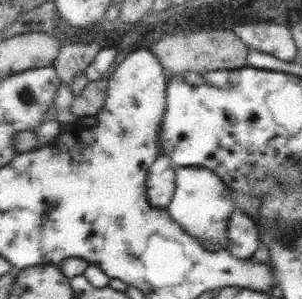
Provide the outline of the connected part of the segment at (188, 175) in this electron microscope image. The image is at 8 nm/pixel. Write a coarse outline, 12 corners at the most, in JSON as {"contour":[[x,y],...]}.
{"contour":[[175,167],[167,215],[207,251],[227,249],[237,205],[205,167]]}

